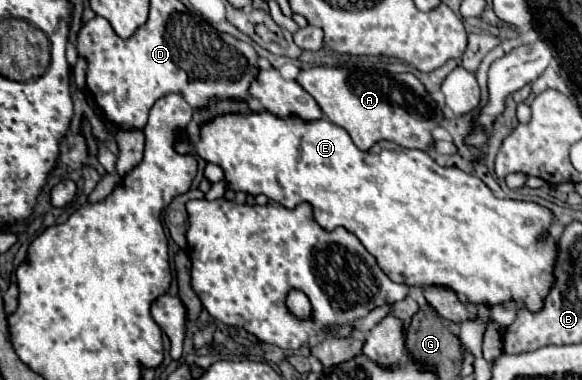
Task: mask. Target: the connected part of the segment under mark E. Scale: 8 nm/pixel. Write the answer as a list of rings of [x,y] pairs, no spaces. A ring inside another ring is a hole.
[[[260,111],[260,113],[250,113],[250,115],[222,115],[222,117],[216,117],[212,123],[204,125],[200,129],[200,141],[194,145],[188,137],[182,141],[182,143],[176,143],[176,151],[178,153],[192,153],[196,151],[204,161],[208,163],[216,163],[220,165],[224,171],[226,171],[226,181],[228,185],[234,189],[234,191],[244,191],[244,193],[250,193],[250,195],[258,195],[258,193],[264,193],[268,199],[288,207],[288,209],[294,209],[298,203],[304,203],[308,201],[312,207],[314,207],[314,219],[318,221],[320,227],[332,231],[334,227],[342,225],[346,227],[350,233],[354,233],[362,245],[376,257],[378,265],[382,267],[382,271],[394,279],[396,283],[404,283],[404,285],[420,285],[420,287],[450,287],[450,291],[454,291],[456,295],[464,295],[468,299],[468,303],[472,305],[486,305],[486,307],[494,307],[494,305],[502,305],[506,301],[516,301],[516,303],[522,303],[522,307],[526,307],[528,311],[540,311],[544,307],[544,299],[546,295],[550,293],[550,287],[554,285],[554,263],[556,263],[556,241],[554,237],[550,235],[550,227],[552,227],[552,221],[554,221],[554,213],[548,209],[548,207],[542,207],[538,203],[532,203],[532,201],[516,201],[516,199],[498,199],[494,197],[494,193],[490,191],[490,187],[474,177],[474,175],[468,175],[460,169],[454,169],[454,167],[440,167],[428,153],[424,151],[418,151],[418,149],[406,149],[406,147],[400,147],[392,141],[380,141],[376,143],[370,151],[360,151],[350,135],[330,123],[328,119],[318,119],[318,121],[310,121],[310,123],[304,123],[296,117],[290,117],[290,119],[278,119],[276,115],[268,113],[268,111]]]

